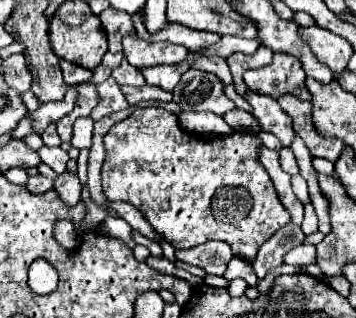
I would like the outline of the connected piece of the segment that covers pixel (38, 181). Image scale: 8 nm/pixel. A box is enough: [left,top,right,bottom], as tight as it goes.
[27,175,54,193]

